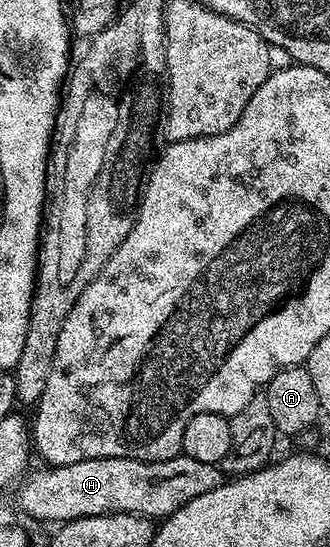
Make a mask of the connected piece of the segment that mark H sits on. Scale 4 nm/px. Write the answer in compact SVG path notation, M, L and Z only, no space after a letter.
M182 454L168 460L93 458L65 466L43 466L40 472L33 472L18 485L19 508L35 520L59 520L55 522L114 512L166 518L193 502L193 498L201 498L201 494L209 494L209 490L217 490L225 483L220 465L197 462L197 458Z

